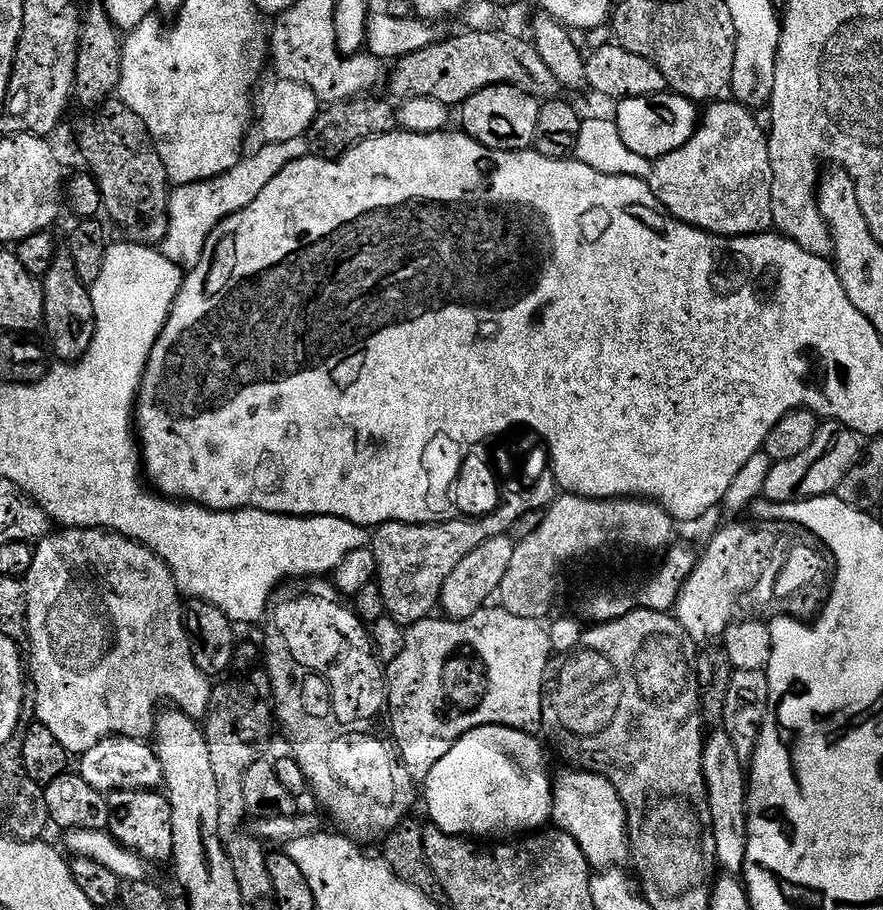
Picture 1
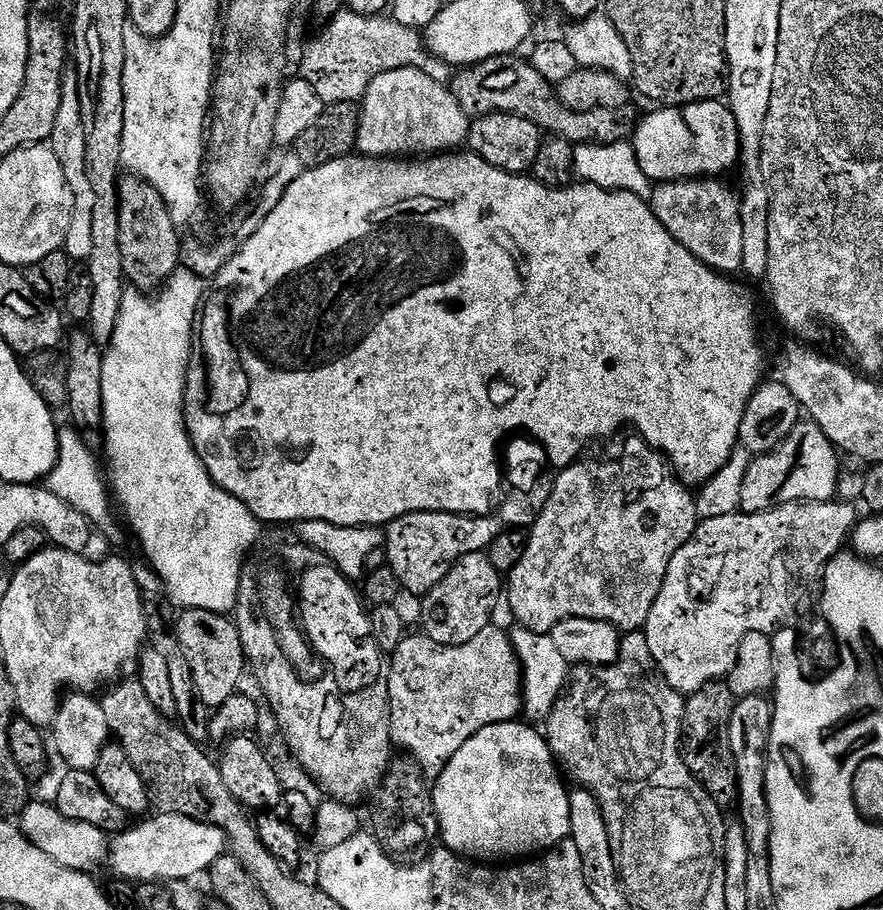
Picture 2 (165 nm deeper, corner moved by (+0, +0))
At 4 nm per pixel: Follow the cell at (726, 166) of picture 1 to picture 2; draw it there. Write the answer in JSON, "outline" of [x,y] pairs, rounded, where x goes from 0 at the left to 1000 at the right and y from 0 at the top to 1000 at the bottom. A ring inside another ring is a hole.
{"outline":[[[776,196],[747,200],[738,208],[738,234],[754,248],[754,253],[764,264],[772,266],[786,284],[790,284],[800,292],[817,301],[834,301],[840,296],[840,235],[838,234],[838,216],[828,211],[815,196]]]}

